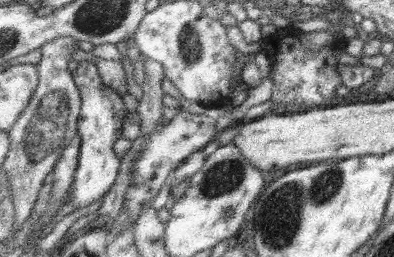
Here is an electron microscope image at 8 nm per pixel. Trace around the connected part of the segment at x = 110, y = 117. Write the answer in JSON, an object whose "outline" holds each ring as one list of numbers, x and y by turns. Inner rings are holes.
{"outline":[[79,61,77,65,77,70,72,73,72,80,80,96,80,111,76,122,76,134,80,138,80,148,69,202,73,204,73,211,101,200,113,184,119,170,120,160,113,153,112,147,121,135,123,116,127,112,121,101,122,96,101,83,93,62]]}

